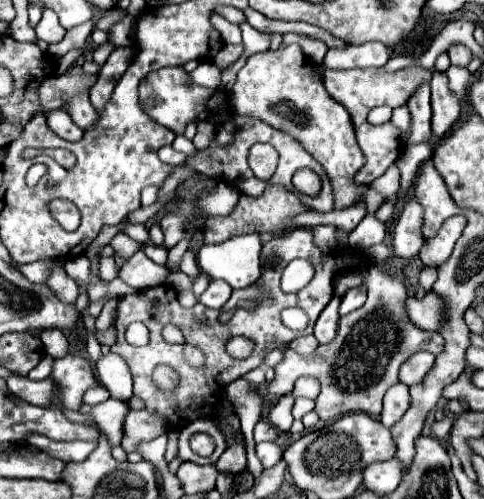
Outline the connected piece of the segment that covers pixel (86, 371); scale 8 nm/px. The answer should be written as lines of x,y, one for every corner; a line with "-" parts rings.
68,352
64,358
54,360
52,378
60,386
60,398
64,408
70,410
78,410
82,406
84,392
96,384
92,364
80,352

